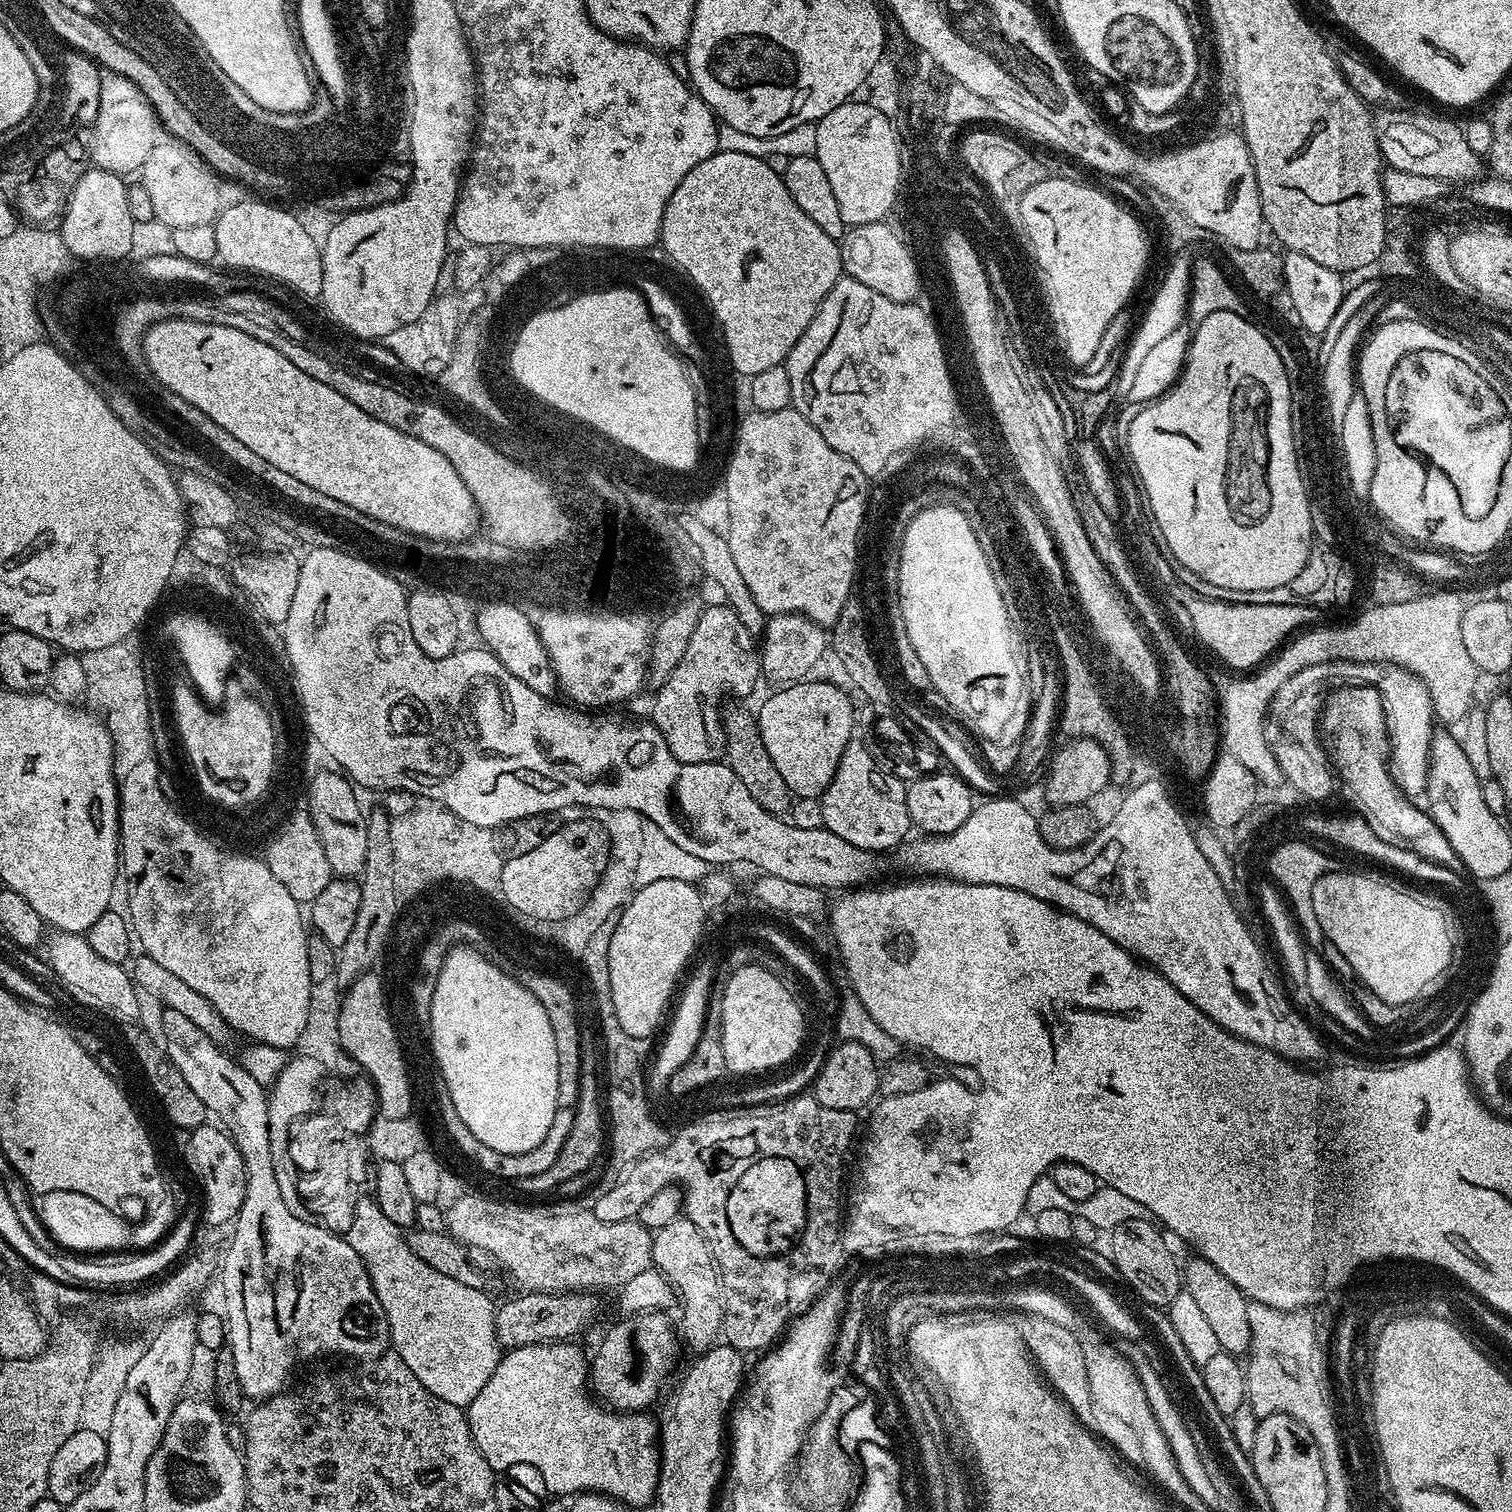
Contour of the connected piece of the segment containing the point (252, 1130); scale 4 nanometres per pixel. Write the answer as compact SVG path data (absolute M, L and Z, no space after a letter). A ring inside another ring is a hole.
M173 1008L161 1009L160 1022L164 1041L162 1046L168 1060L186 1079L190 1090L198 1095L205 1111L212 1113L223 1126L242 1154L243 1166L247 1174L247 1186L252 1188L252 1176L276 1176L274 1162L276 1154L274 1142L270 1140L270 1120L266 1090L249 1074L245 1067L236 1066L214 1044L215 1040L209 1033L202 1031L186 1014Z

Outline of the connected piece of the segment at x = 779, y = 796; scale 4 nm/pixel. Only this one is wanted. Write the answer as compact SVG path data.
M736 708L729 716L727 713L723 717L723 721L727 736L726 763L738 774L742 786L746 786L746 790L750 790L754 802L758 802L772 815L787 820L796 828L821 827L824 819L819 799L800 796L794 798L790 786L786 786L785 779L782 778L782 774L778 774L774 762L770 762L770 758L762 746L760 737L757 735L758 729L754 723L753 713L751 711L748 713L744 708Z

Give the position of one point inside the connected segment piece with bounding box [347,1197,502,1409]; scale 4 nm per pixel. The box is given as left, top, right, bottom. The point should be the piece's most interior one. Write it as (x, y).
(445, 1330)

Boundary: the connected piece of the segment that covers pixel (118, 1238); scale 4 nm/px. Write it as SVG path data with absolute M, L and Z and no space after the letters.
M27 1184L26 1192L36 1215L44 1221L49 1237L55 1243L57 1240L65 1244L65 1249L80 1254L100 1252L103 1248L113 1248L116 1254L138 1250L138 1230L146 1228L142 1216L124 1216L124 1212L116 1212L116 1208L104 1204L104 1200L99 1200L97 1196L80 1192L80 1188L36 1188L36 1184Z

